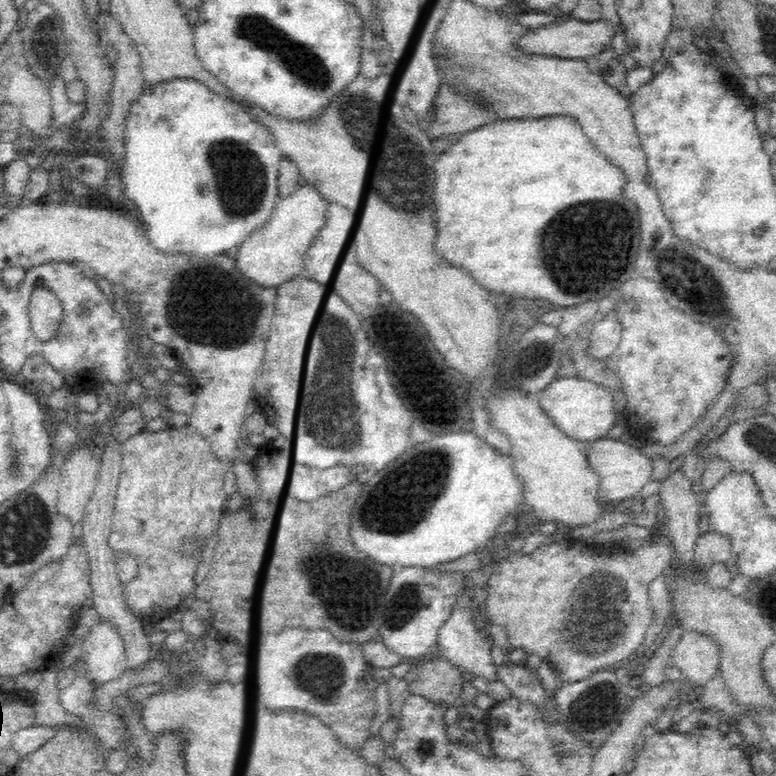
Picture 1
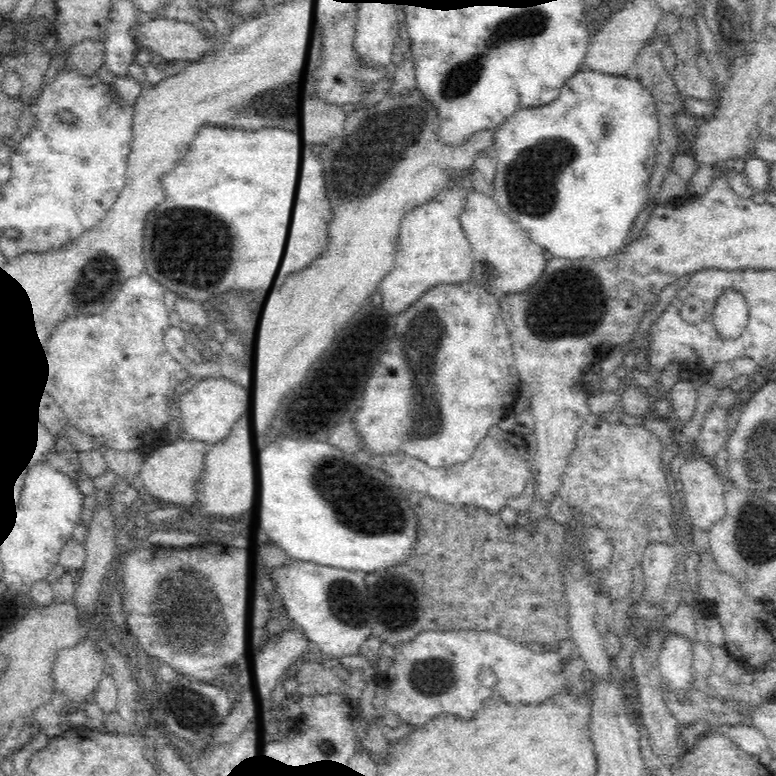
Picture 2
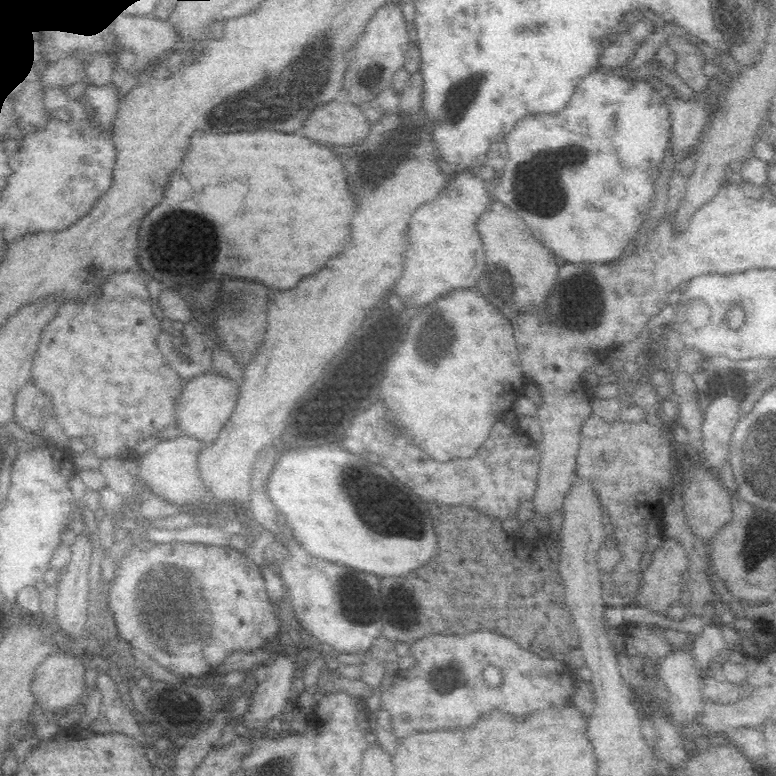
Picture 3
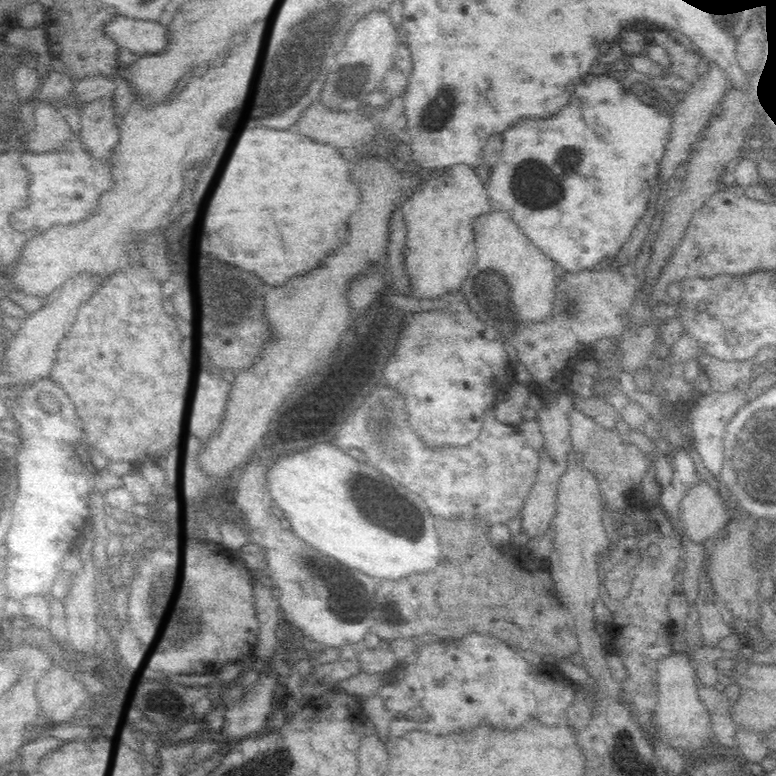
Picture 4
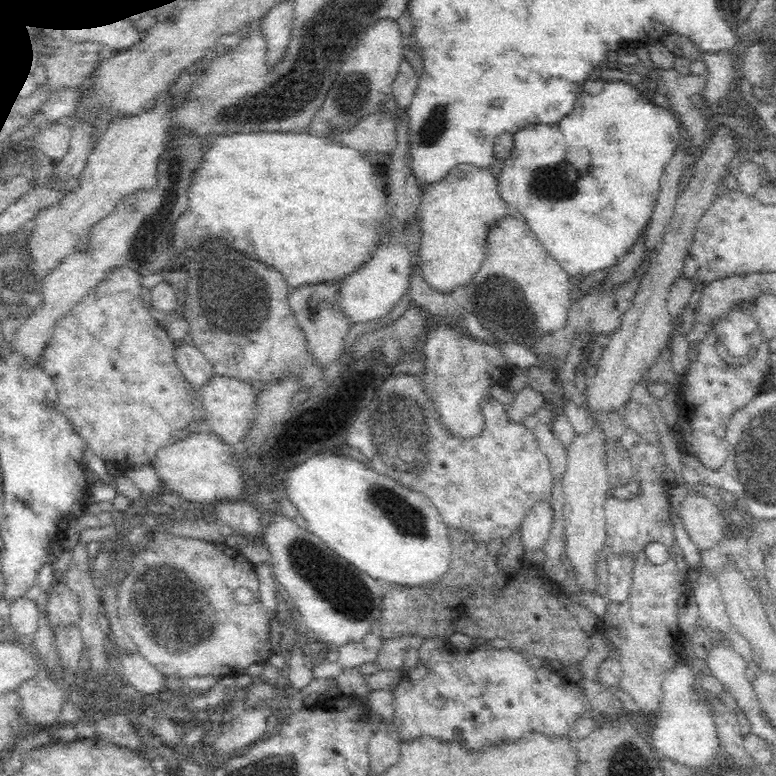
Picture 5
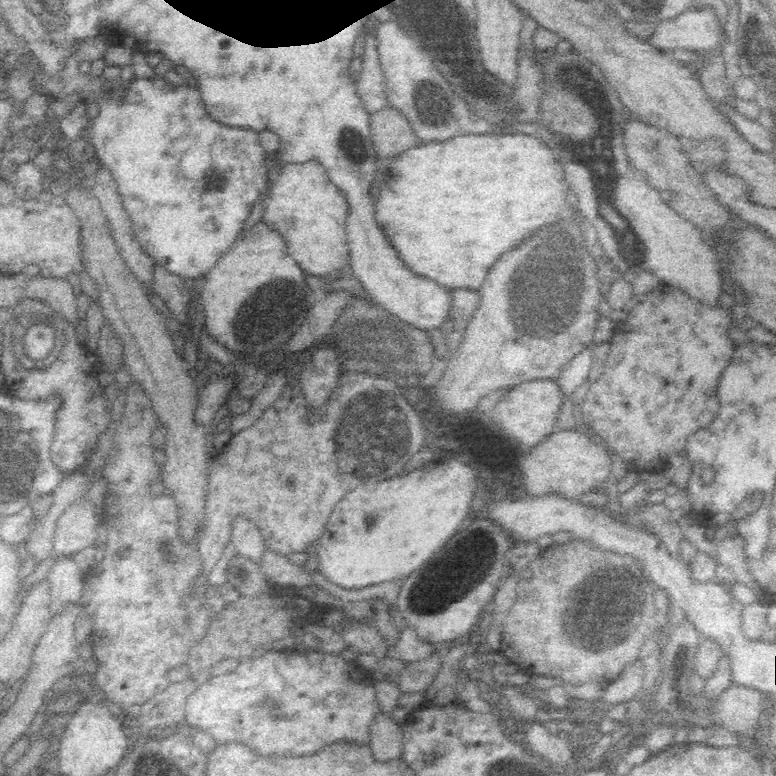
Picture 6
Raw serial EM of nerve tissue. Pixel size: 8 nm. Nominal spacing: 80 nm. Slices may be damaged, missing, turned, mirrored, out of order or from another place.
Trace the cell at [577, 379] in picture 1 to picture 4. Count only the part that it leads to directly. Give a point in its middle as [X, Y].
[203, 397]

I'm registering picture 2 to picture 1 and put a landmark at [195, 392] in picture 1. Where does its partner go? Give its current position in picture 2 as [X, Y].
[582, 390]

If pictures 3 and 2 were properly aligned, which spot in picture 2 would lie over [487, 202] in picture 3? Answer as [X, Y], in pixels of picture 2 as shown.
[476, 201]

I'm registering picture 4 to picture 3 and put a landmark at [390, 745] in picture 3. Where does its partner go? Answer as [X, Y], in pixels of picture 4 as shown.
[384, 744]

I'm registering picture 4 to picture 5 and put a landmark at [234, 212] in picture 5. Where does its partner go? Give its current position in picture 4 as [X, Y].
[216, 208]

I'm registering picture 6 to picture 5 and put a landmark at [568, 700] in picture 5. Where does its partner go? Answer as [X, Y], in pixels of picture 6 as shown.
[207, 700]

